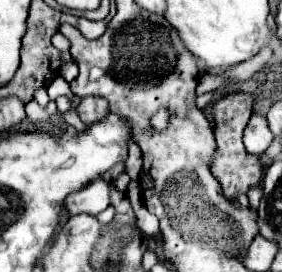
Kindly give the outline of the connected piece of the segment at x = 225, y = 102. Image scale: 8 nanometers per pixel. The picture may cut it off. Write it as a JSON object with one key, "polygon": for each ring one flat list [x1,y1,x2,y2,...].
{"polygon":[[226,93,212,107,210,113,214,117,214,137,216,137,216,153,210,161,210,171,220,181,224,195,228,199,236,199,238,193,246,193,252,185,258,185,262,179,262,163,258,157,250,155,242,143,242,131,252,115,254,95,250,93]]}

